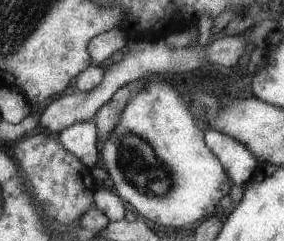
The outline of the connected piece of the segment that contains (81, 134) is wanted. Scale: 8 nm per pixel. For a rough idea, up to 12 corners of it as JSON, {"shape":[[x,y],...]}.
{"shape":[[92,120],[75,122],[57,135],[86,167],[97,162]]}

